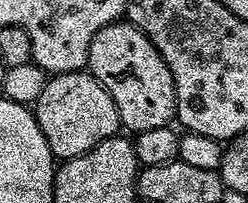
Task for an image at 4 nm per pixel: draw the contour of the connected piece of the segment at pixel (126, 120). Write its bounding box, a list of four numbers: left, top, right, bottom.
[88,22,176,132]

